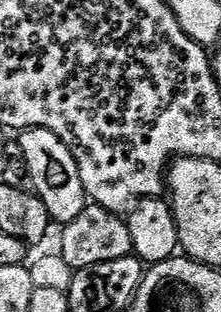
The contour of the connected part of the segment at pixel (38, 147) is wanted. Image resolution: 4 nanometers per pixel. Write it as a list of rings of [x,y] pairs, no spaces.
[[[24,130],[18,138],[19,150],[23,153],[21,161],[31,174],[34,193],[45,204],[52,223],[66,224],[77,220],[77,216],[81,216],[89,204],[89,199],[83,190],[81,172],[77,172],[77,160],[73,160],[73,152],[69,152],[63,141],[48,130]]]

